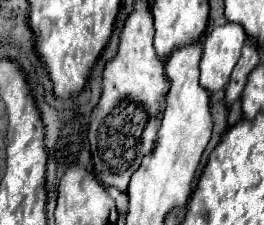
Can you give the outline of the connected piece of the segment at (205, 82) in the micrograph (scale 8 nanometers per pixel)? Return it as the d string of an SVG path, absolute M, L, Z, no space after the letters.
M240 24L216 26L204 38L204 50L200 60L200 86L208 92L226 88L232 68L240 58L240 50L246 42L246 32Z

